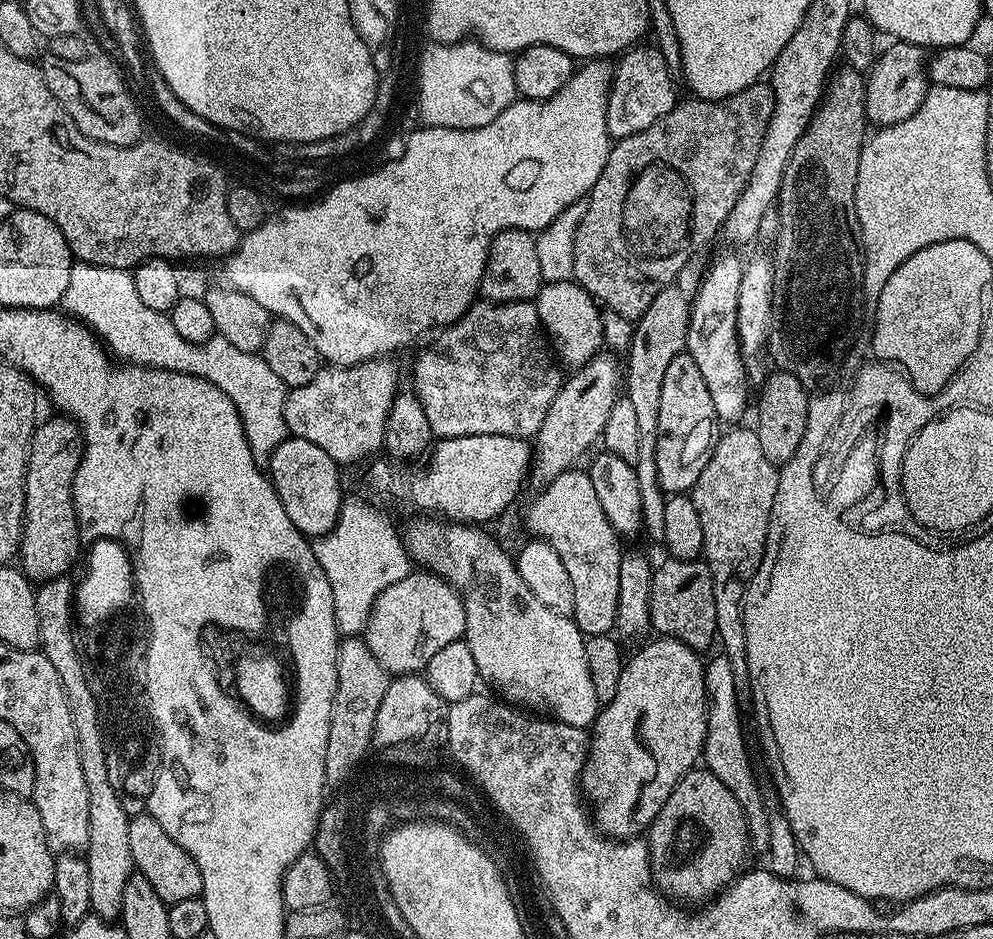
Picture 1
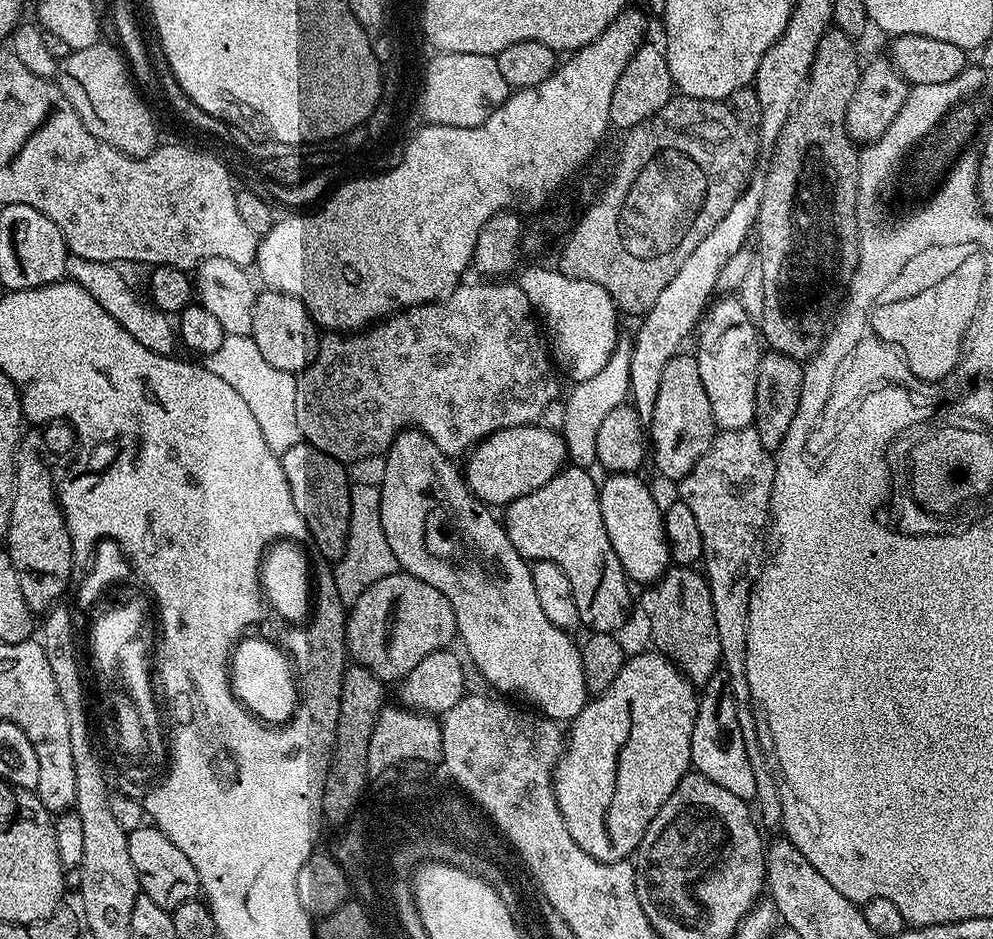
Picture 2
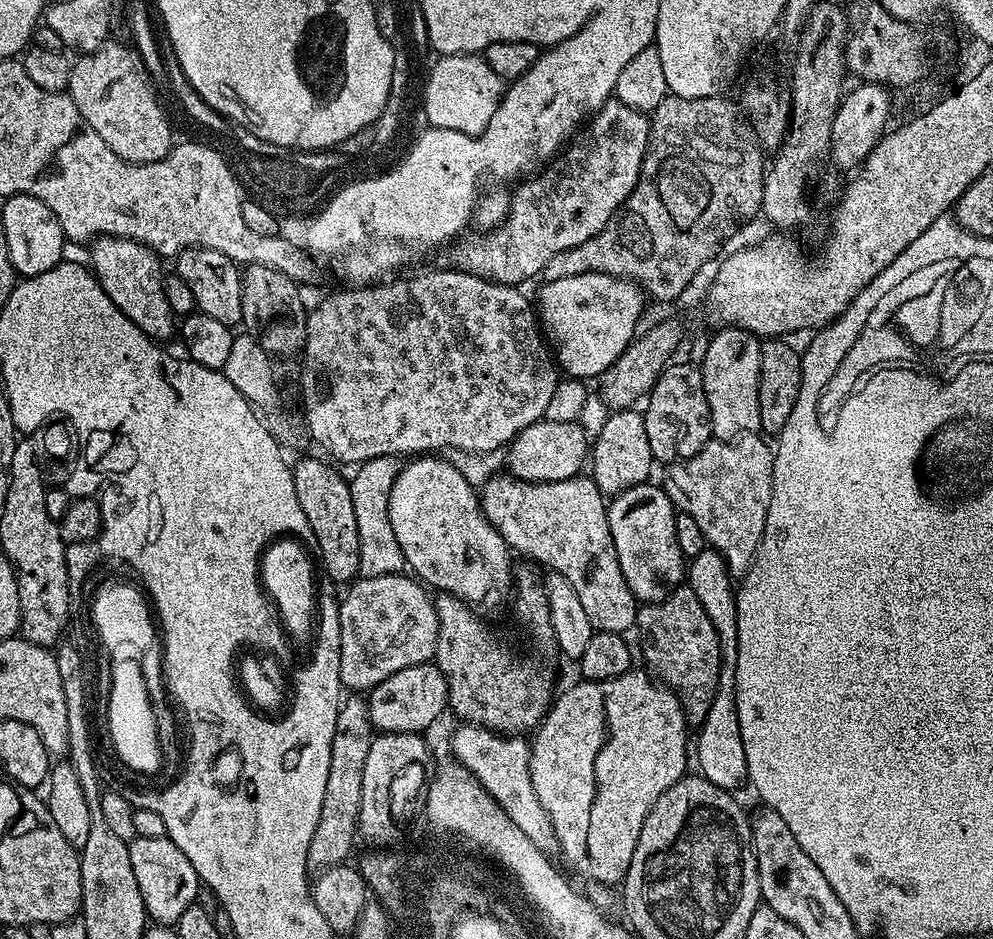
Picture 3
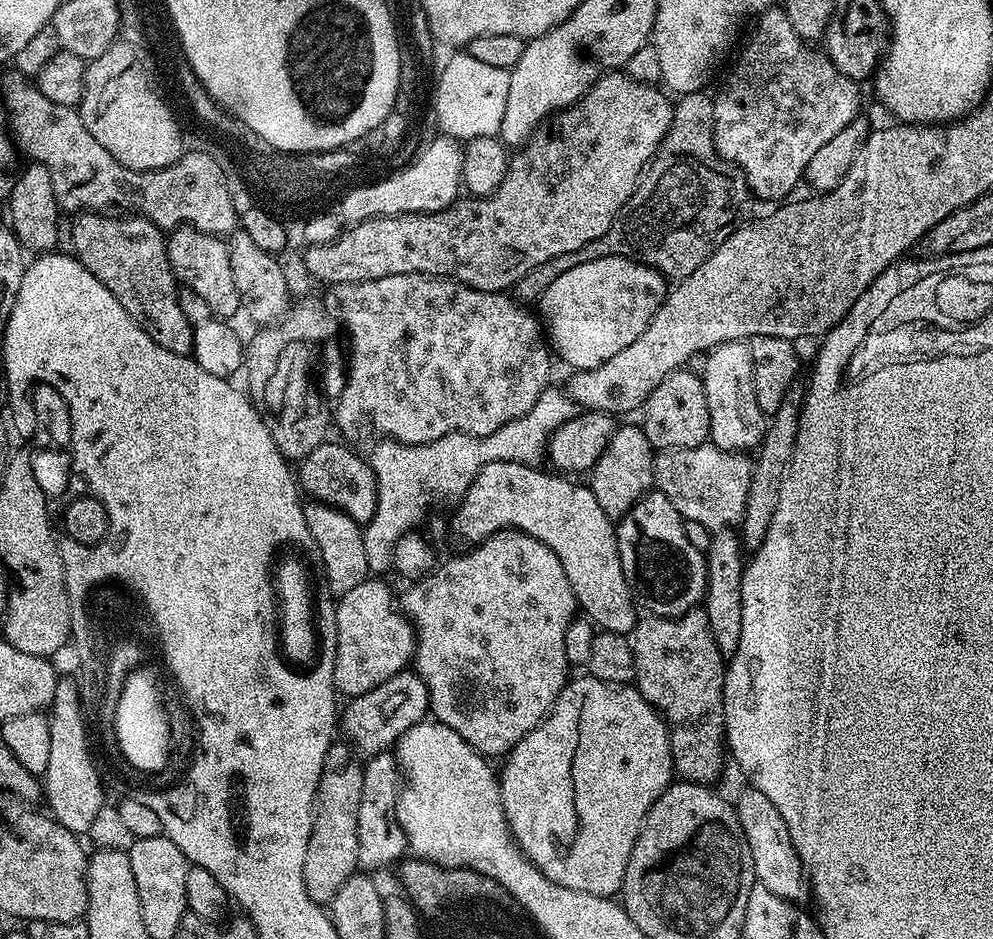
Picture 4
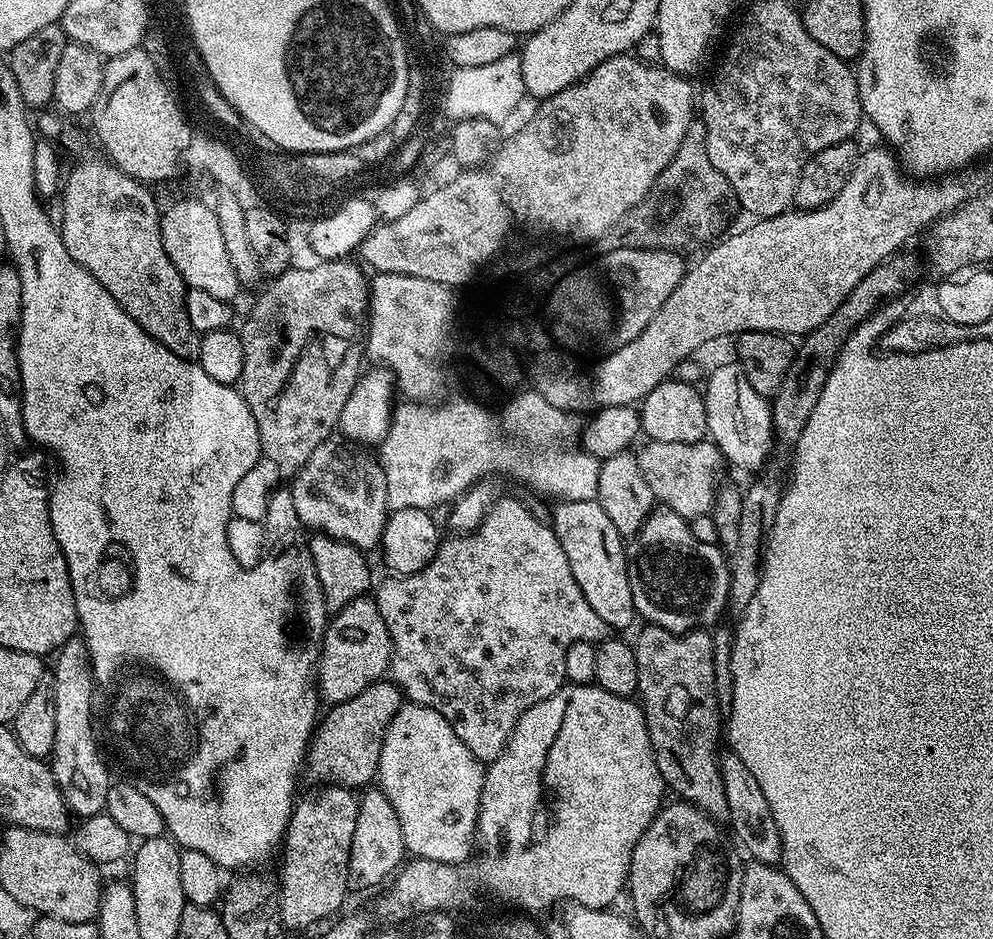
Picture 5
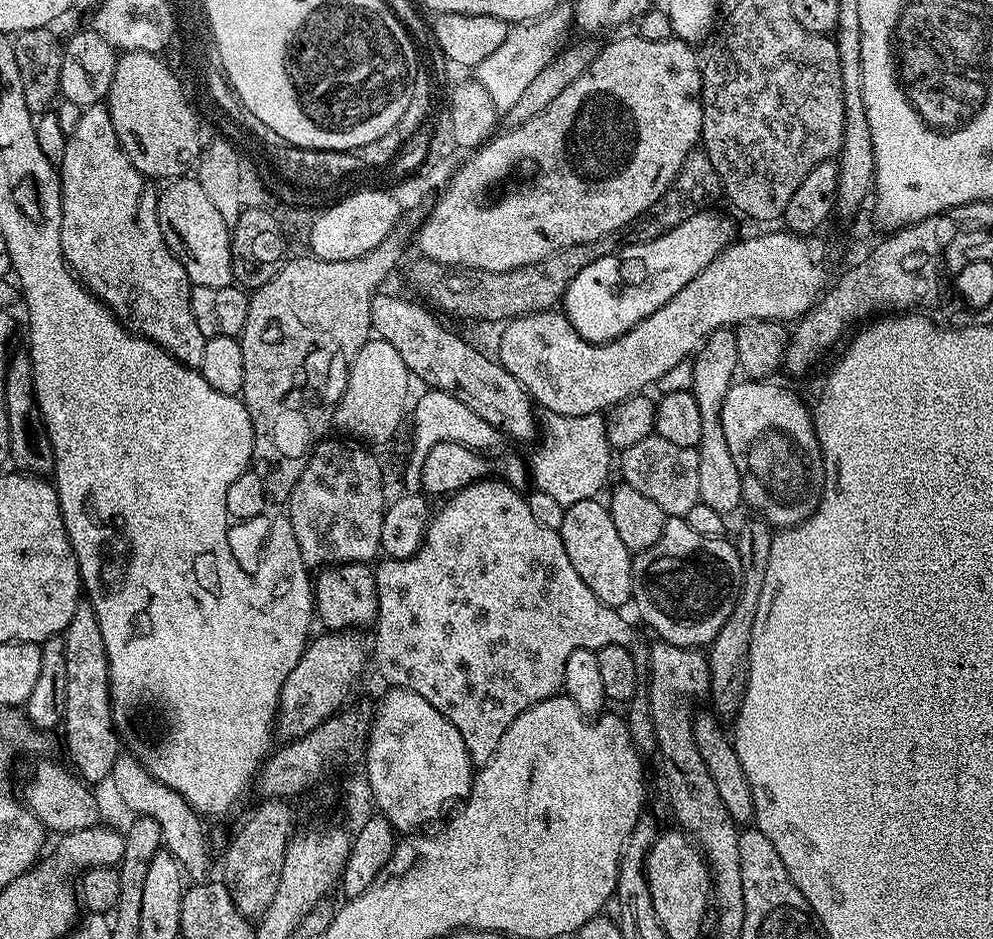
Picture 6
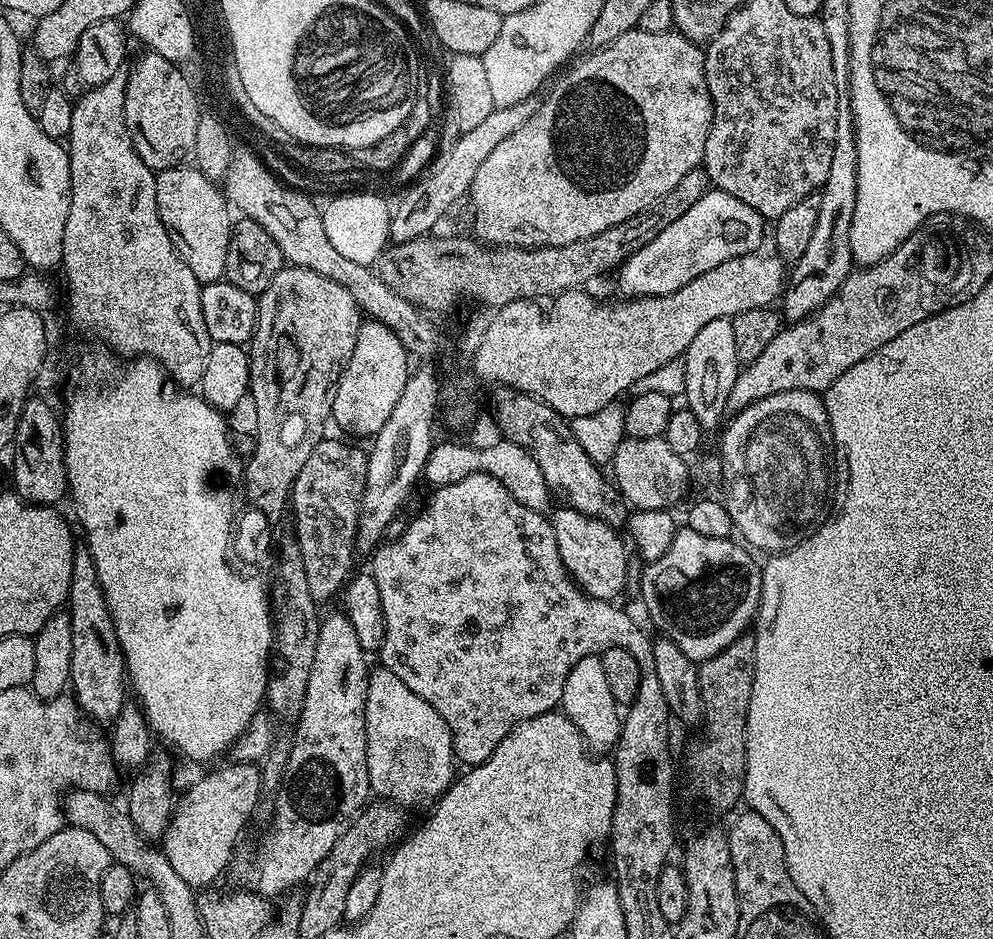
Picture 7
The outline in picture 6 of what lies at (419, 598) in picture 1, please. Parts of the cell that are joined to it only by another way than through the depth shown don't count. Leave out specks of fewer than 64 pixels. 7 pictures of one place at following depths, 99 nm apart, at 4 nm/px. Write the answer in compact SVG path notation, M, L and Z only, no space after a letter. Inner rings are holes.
M345 630L313 635L309 639L300 661L290 670L290 678L280 691L280 706L276 709L274 732L281 741L300 740L310 730L314 730L324 720L329 720L349 703L348 695L356 684L356 679L364 672L364 663L369 663L370 648L364 645L359 631Z

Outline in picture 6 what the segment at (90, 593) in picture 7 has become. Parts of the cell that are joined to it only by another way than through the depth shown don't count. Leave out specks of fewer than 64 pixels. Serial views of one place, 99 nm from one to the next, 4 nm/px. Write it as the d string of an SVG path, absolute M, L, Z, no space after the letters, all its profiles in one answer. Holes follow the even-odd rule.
M82 602L74 610L74 618L70 618L70 626L62 633L66 646L66 710L62 721L64 744L68 747L68 756L72 759L71 767L75 769L81 780L96 786L99 780L109 779L116 759L121 755L122 744L118 739L118 729L112 722L112 695L108 686L108 659L106 658L106 642L102 642L102 630L98 627L98 618L91 604Z

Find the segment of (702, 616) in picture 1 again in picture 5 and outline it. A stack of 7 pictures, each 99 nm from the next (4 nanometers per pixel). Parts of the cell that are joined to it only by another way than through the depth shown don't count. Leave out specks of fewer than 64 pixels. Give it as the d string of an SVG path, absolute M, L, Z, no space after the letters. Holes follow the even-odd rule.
M645 623L634 639L638 658L638 703L644 710L654 758L665 785L677 792L681 801L701 808L710 819L727 821L726 789L722 787L722 774L716 747L722 744L722 708L716 697L716 663L718 657L712 644L712 632L693 630L671 632L657 624Z

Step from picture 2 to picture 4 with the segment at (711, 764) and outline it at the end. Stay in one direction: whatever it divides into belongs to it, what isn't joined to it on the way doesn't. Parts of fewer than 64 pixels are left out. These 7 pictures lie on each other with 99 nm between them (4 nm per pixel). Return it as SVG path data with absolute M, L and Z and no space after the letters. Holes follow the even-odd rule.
M732 528L715 529L708 551L704 553L704 561L706 590L702 607L710 622L710 634L714 634L714 642L718 642L718 650L730 658L738 650L738 638L742 638L742 574L746 552L739 535Z

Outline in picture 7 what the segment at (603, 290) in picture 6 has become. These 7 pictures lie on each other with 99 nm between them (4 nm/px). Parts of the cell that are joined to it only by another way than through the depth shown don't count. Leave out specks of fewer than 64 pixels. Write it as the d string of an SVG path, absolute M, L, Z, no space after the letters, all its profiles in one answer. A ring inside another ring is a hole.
M719 190L704 192L702 198L698 198L698 202L694 202L694 206L686 210L686 214L682 214L682 218L670 222L670 226L666 226L666 230L662 230L662 234L658 234L654 242L646 242L642 250L635 252L629 260L620 265L615 273L616 288L621 292L619 295L624 298L635 298L674 294L674 290L682 290L686 282L694 282L694 278L706 274L706 270L714 270L722 266L722 262L730 258L753 255L759 249L756 247L766 240L764 227L766 227L766 221L758 214L758 210L746 206L746 202L738 202L734 194L726 194Z

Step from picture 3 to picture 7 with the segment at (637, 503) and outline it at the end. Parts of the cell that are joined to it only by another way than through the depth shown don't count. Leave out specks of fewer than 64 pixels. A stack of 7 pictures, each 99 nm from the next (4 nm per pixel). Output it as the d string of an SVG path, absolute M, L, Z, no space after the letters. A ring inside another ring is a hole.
M687 526L681 527L674 534L674 542L670 542L670 550L666 550L662 558L647 561L640 573L638 587L649 618L664 631L661 633L667 639L675 642L686 658L697 662L714 658L714 654L726 650L730 642L753 627L756 613L760 610L761 565L758 560L756 564L755 558L747 547L741 546L735 539L705 538Z

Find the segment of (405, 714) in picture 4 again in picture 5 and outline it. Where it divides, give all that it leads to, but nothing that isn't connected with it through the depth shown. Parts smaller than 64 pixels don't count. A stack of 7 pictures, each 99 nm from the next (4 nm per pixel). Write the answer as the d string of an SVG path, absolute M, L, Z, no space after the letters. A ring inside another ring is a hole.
M385 678L366 686L362 694L354 694L341 704L331 705L319 717L316 731L308 744L306 753L306 772L312 780L320 780L325 785L338 784L341 788L363 790L377 779L380 771L382 742L394 714L406 697L397 684Z

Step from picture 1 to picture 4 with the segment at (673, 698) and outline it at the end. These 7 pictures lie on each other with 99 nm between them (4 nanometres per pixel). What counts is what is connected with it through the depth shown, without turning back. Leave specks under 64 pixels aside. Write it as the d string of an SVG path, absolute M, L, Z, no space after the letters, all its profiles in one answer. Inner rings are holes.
M583 674L577 678L569 679L568 683L558 694L554 706L548 715L540 721L530 734L523 736L512 751L503 761L504 769L499 769L500 797L502 798L502 810L506 814L508 829L512 831L512 838L528 857L528 860L546 878L550 878L552 884L566 886L575 892L585 892L595 896L615 897L624 887L624 875L626 874L626 862L630 862L630 850L634 850L634 842L640 833L640 827L648 816L648 811L654 806L654 802L668 789L674 780L672 755L670 754L670 738L668 737L668 725L664 723L664 717L656 711L656 708L635 686L621 686L607 684L591 674Z

